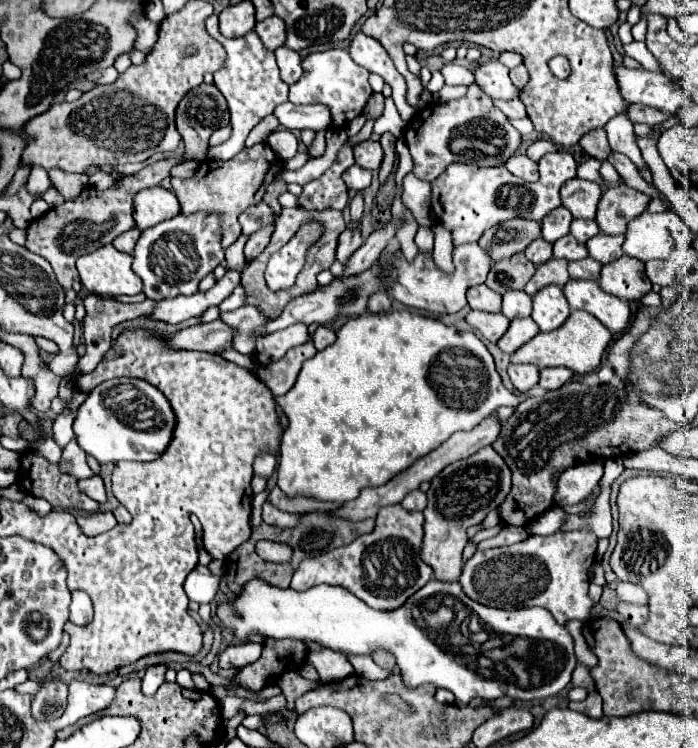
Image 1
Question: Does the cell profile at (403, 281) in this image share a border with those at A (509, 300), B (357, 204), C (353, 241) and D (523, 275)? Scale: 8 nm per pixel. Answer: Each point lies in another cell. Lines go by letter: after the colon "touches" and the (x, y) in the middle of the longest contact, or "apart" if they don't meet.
A: apart
B: apart
C: apart
D: touches (488, 272)

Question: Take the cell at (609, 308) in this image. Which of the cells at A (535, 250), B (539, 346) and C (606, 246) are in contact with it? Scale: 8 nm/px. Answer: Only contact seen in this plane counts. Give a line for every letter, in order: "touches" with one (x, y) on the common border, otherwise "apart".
A: apart
B: touches (595, 317)
C: apart

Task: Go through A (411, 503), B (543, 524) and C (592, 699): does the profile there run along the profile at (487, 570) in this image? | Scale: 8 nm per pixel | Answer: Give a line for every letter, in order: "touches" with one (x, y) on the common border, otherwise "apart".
A: apart
B: touches (544, 534)
C: apart

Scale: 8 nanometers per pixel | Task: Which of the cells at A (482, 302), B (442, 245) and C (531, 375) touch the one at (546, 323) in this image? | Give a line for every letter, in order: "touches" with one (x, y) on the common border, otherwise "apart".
A: apart
B: apart
C: apart

